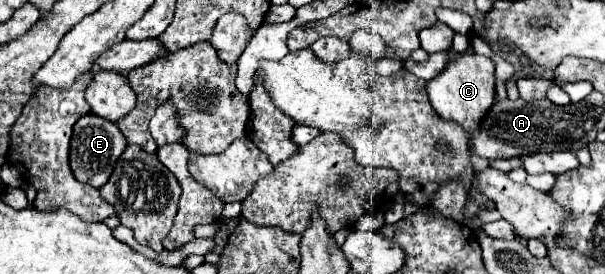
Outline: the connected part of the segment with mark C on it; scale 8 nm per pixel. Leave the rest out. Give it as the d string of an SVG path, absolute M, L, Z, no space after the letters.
M448 50L448 64L436 78L426 82L426 90L440 118L454 120L466 132L472 132L494 104L494 62L488 56Z

